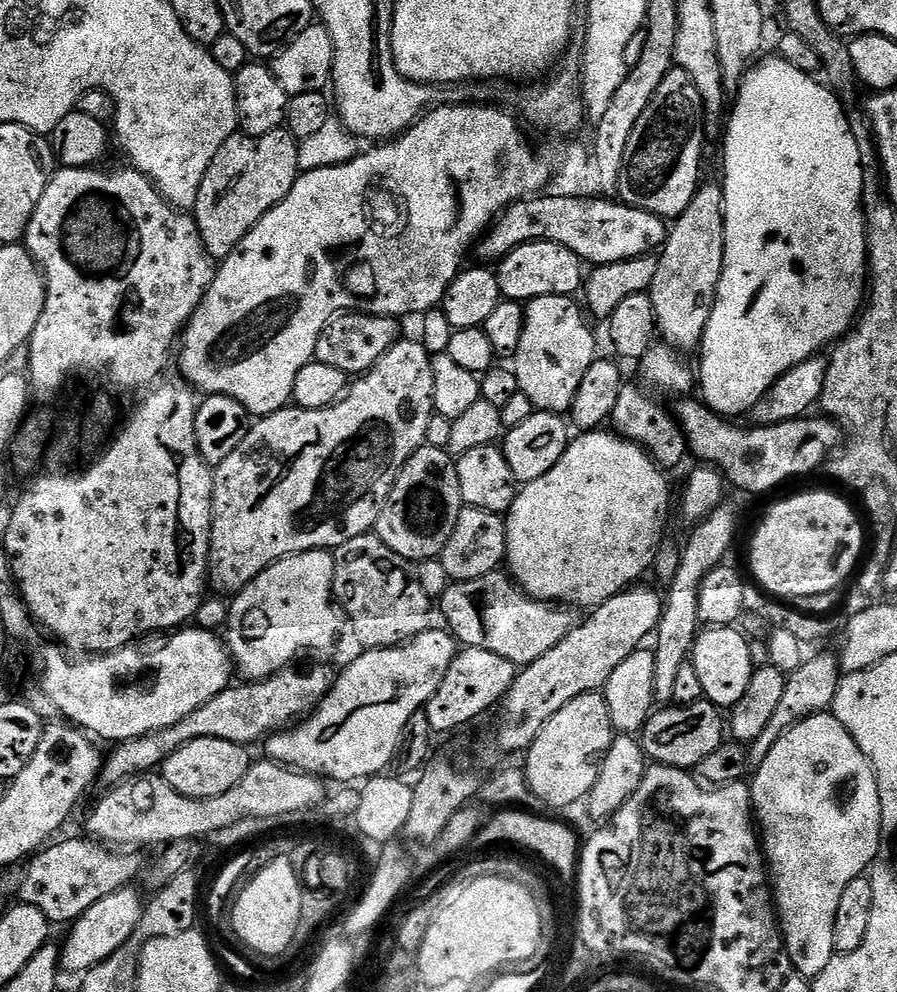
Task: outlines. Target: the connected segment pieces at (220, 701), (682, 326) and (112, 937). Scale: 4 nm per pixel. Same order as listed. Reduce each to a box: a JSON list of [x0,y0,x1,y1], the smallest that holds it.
[[102,665,334,786],[650,183,725,350],[60,887,146,973]]

